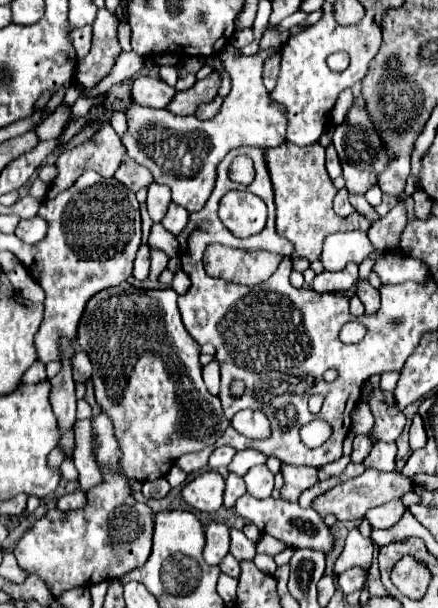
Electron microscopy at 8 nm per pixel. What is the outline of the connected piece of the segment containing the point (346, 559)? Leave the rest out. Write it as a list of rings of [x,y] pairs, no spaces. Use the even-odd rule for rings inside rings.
[[[353,528],[345,540],[345,548],[341,552],[341,556],[335,560],[333,566],[333,574],[341,574],[353,566],[361,566],[361,568],[369,568],[373,558],[373,542],[371,538],[363,538],[359,528]]]

